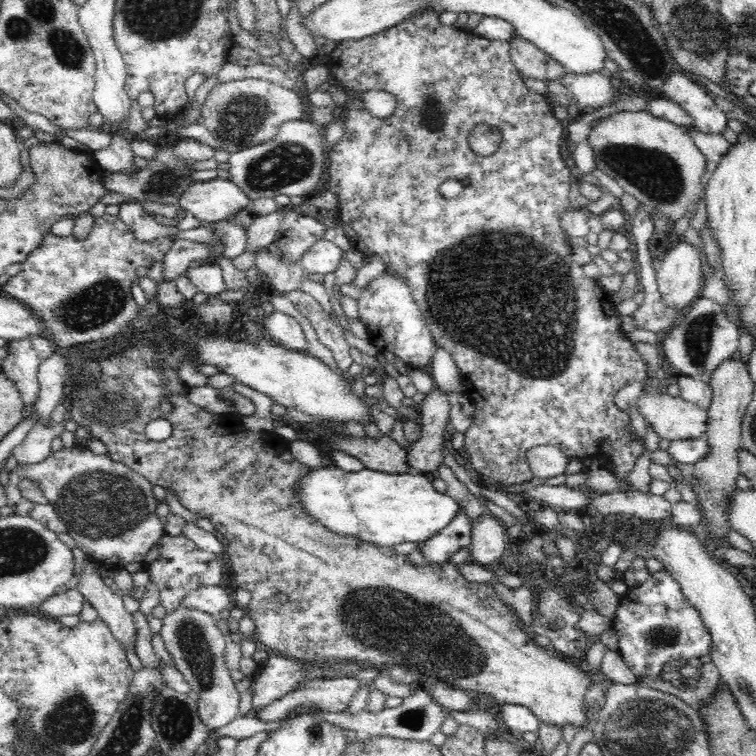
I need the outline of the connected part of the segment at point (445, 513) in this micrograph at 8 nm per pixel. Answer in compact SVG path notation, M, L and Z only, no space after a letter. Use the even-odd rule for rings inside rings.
M337 466L311 470L298 486L298 495L307 507L308 513L334 533L352 535L361 541L376 546L393 547L404 542L425 543L435 537L460 510L459 502L441 491L434 490L432 482L422 473L388 474L386 471L370 470L364 467L359 471L345 471Z

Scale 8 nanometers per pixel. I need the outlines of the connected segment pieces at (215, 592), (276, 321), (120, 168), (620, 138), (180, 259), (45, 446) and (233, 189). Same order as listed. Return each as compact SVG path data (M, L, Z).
M204 586L190 590L180 601L180 604L188 610L199 610L218 616L222 610L231 609L230 596L220 586Z
M274 311L270 316L262 316L260 323L263 332L268 331L275 342L279 342L283 348L295 352L306 352L309 341L304 336L302 325L298 324L292 316Z
M109 132L111 143L102 150L92 151L90 154L97 164L105 171L114 171L124 174L136 174L138 168L134 165L134 152L130 141L117 132Z
M646 111L618 112L608 119L596 122L586 141L592 145L597 168L612 176L624 192L632 194L638 202L647 208L659 210L672 224L680 218L686 218L686 214L690 214L688 210L694 210L698 200L704 196L706 184L703 176L707 169L707 158L684 127L654 118Z
M182 238L173 240L173 245L161 260L163 264L162 282L172 282L190 267L193 260L203 259L209 248L206 243L198 243Z
M64 421L46 426L36 422L26 435L26 439L14 448L13 456L18 464L40 463L50 457L52 441L65 430Z
M230 179L194 181L178 198L180 208L204 222L218 222L230 213L250 207L251 201Z

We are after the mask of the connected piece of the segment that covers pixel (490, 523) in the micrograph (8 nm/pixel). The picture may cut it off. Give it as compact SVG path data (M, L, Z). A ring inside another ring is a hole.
M484 512L478 522L471 525L471 542L469 561L493 569L504 552L504 540L507 533L500 519L492 513Z

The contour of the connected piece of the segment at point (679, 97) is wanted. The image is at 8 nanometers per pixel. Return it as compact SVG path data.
M680 69L672 70L672 74L664 80L660 93L684 108L700 132L719 136L728 127L728 118L709 94L710 91L706 91Z

